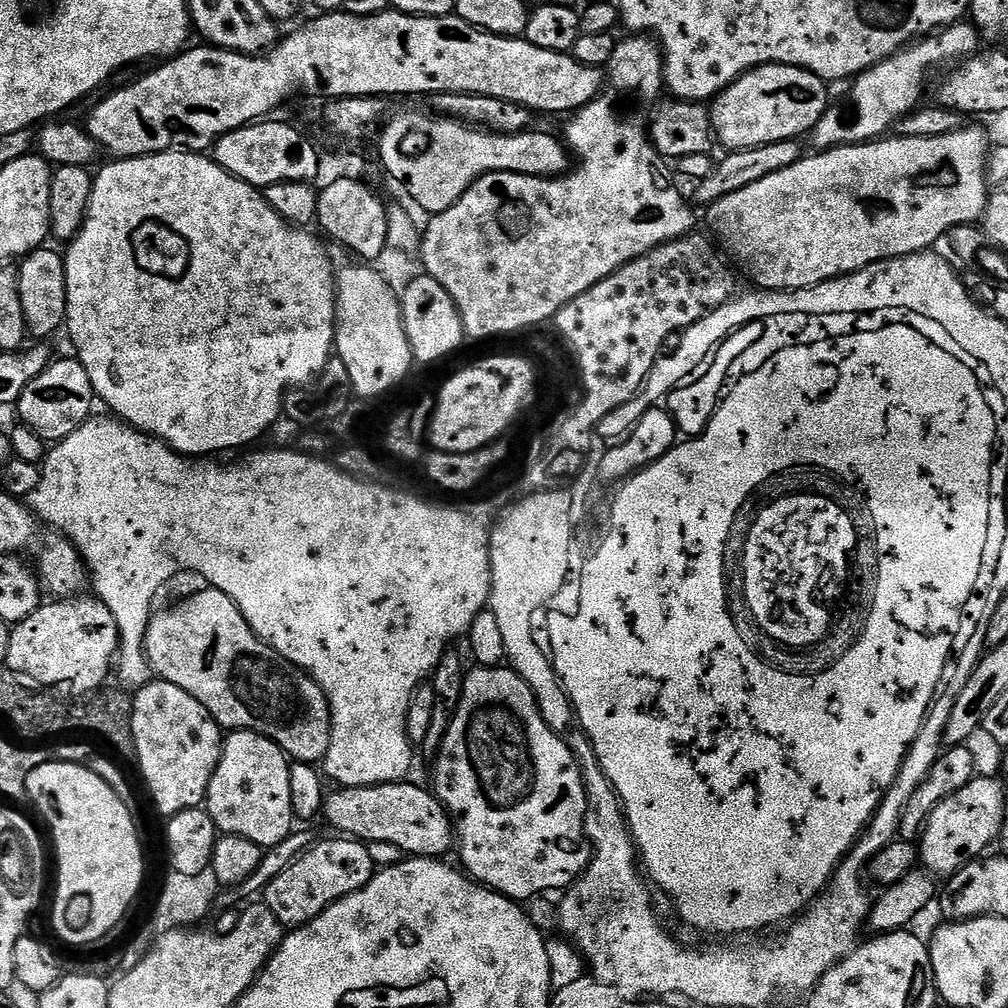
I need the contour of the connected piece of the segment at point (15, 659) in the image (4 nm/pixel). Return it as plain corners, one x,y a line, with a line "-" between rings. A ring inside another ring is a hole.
81,594
75,598
56,598
51,602
41,603
40,607
34,610
34,614
30,614
30,618
15,625
12,628
8,647
6,668
9,673
33,685
41,684
44,688
56,688
59,684
69,684
76,692
97,691
96,693
99,693
105,687
104,679
113,671
114,661
119,651
120,635
114,614
110,614
110,610
103,602
97,600
95,595

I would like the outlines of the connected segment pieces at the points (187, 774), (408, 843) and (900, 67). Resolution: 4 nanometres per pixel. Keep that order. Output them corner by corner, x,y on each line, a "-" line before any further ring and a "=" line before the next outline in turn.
159,678
139,689
131,697
132,740
136,743
135,759
140,759
140,772
148,783
148,792
164,818
182,810
201,807
207,801
208,787
220,761
222,729
212,715
186,690
=
401,782
398,784
375,784
369,788
345,788
343,786
337,787
336,792
329,791
327,793
324,807
322,809
322,820
325,820
330,827
333,828
333,833
339,834
344,838
351,838
353,840
358,840
361,842
367,842
372,846
387,846
389,848
396,848
401,852
401,854
407,854
412,858
444,858
447,857
447,852
454,848
454,825
452,822
452,817
447,808
436,799
435,795
431,791
428,792
424,788
419,788
416,784
408,784
409,782
=
971,23
949,24
947,28
909,43
881,63
861,72
853,81
852,109
840,112
836,106
829,107
810,133
813,149
827,150
883,137
897,120
921,107
926,78
934,70
954,66
977,55
981,51
980,44
982,37

